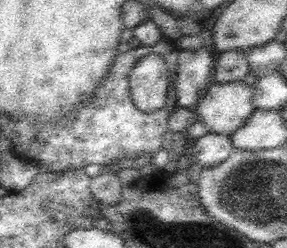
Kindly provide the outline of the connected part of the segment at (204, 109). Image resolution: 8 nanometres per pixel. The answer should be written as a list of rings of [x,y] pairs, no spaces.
[[[214,81],[208,86],[205,95],[199,99],[194,119],[203,122],[209,128],[209,132],[230,136],[256,110],[251,99],[253,99],[253,88],[243,81],[229,83]]]

